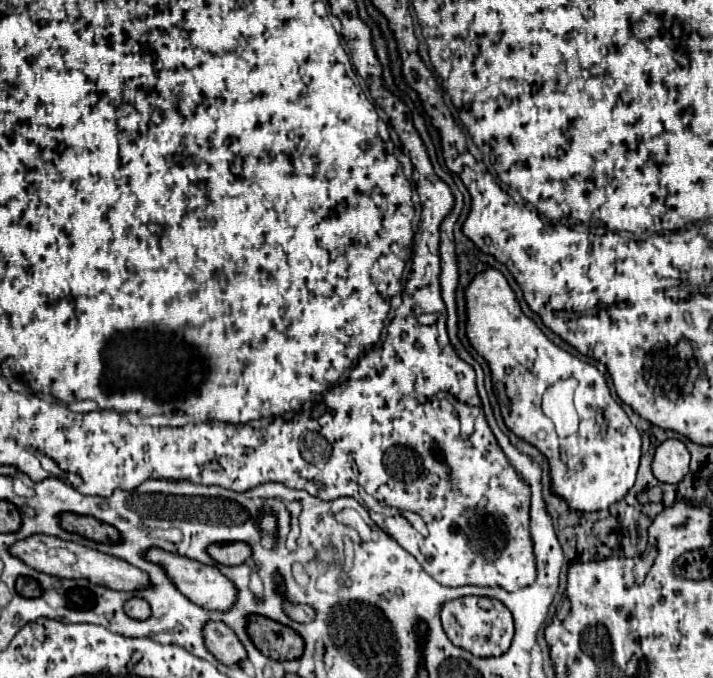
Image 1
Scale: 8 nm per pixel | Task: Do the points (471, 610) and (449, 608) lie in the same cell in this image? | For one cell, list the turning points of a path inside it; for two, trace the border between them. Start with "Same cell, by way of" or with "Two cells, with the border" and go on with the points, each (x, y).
Same cell, by way of (460, 612)

